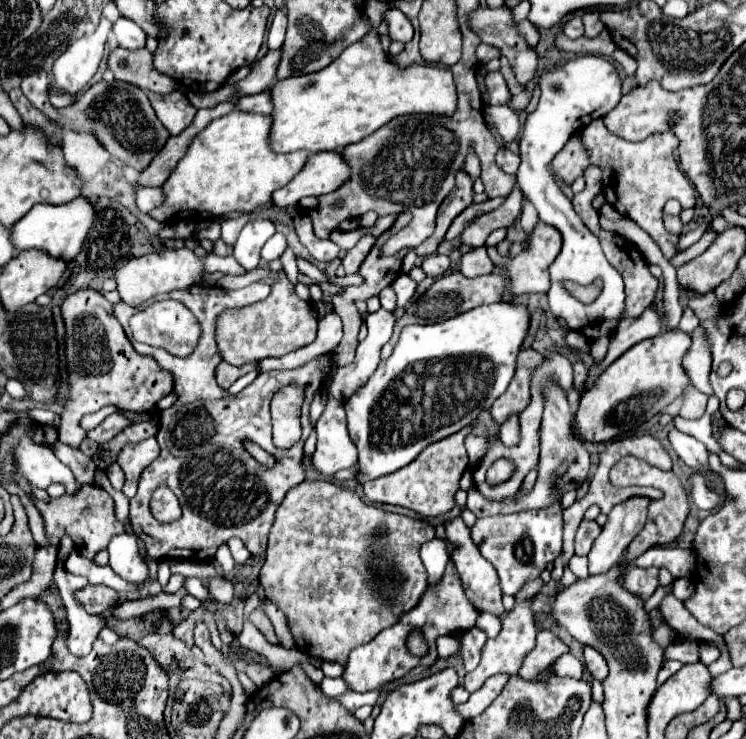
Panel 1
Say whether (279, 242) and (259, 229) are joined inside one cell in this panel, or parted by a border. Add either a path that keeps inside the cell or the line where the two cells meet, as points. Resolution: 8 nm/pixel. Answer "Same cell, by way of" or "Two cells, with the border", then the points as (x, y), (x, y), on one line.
Two cells, with the border (261, 266), (262, 248), (264, 247), (264, 244), (266, 244), (266, 242), (270, 238), (272, 238), (272, 236), (274, 236), (274, 234), (277, 232)

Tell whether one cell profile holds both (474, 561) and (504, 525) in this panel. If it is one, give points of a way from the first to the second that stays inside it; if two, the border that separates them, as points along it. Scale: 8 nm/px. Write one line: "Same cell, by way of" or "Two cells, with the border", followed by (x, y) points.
Two cells, with the border (471, 527), (471, 539), (478, 546), (482, 556), (489, 560), (493, 564), (495, 571), (497, 571), (499, 587), (501, 587), (503, 595)

